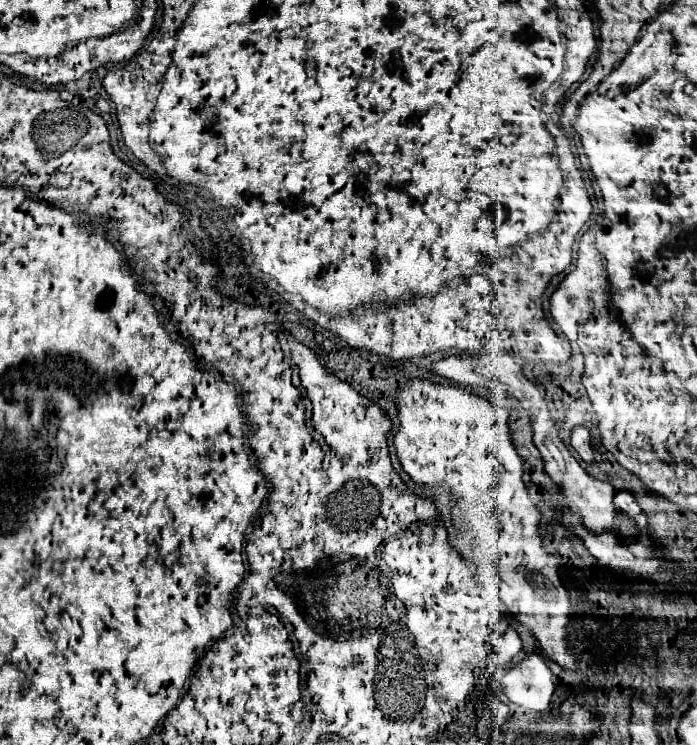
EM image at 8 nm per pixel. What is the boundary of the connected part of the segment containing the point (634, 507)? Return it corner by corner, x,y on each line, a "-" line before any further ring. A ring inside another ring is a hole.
625,490
618,491
614,496
614,506
616,506
616,510
630,516
634,520
634,526
640,532
646,528
646,516
642,514
640,506
636,504
636,498
630,492

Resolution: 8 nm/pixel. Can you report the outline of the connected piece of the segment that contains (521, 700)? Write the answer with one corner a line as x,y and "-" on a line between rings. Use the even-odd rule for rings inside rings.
530,654
504,674
498,690
526,710
544,712
556,690
554,674
540,654

